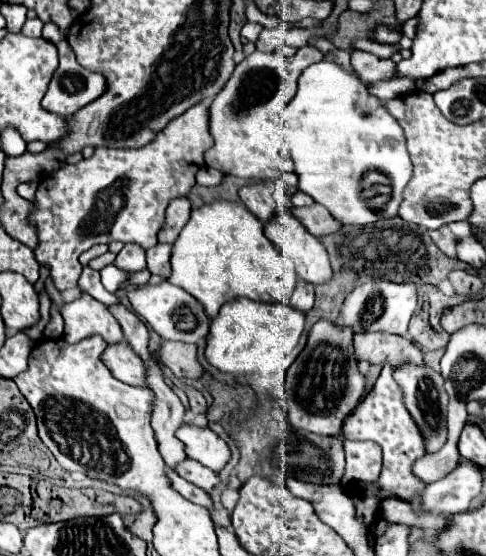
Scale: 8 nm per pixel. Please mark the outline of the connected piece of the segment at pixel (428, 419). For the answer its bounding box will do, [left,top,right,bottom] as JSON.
[393,362,449,452]

